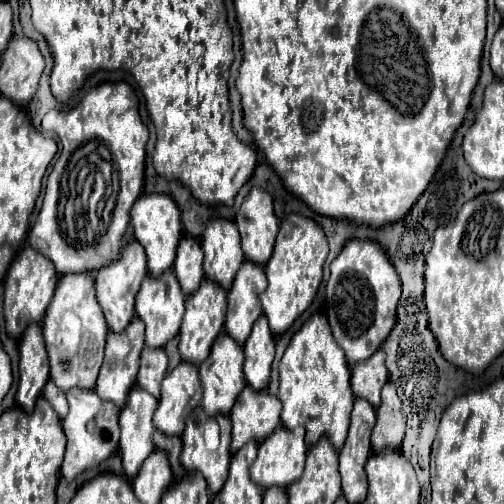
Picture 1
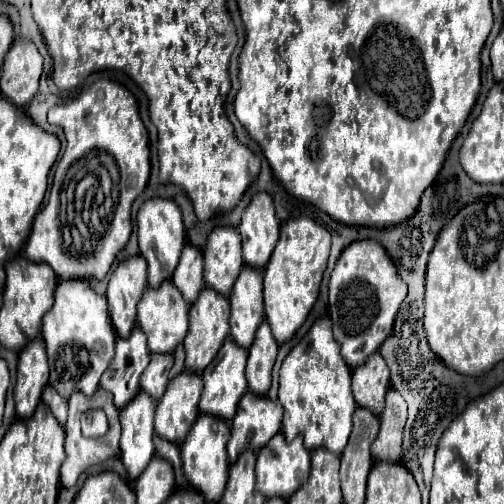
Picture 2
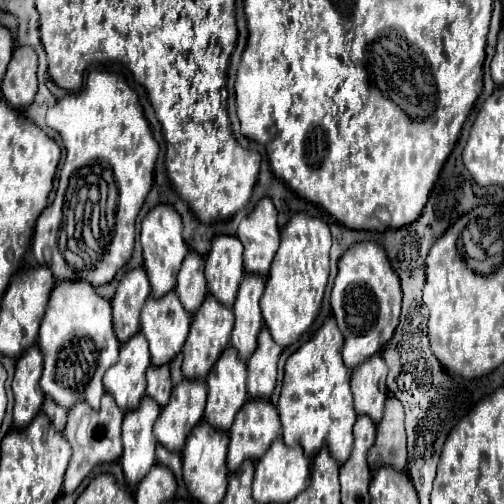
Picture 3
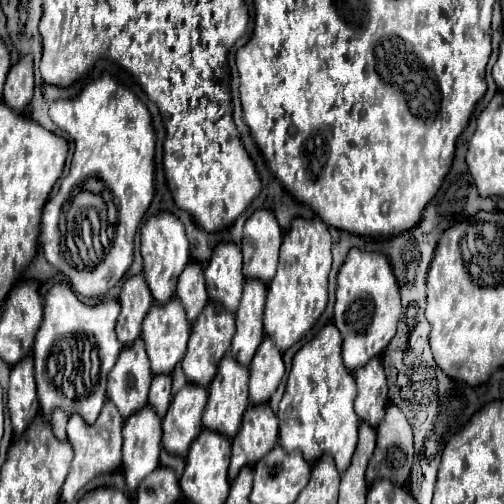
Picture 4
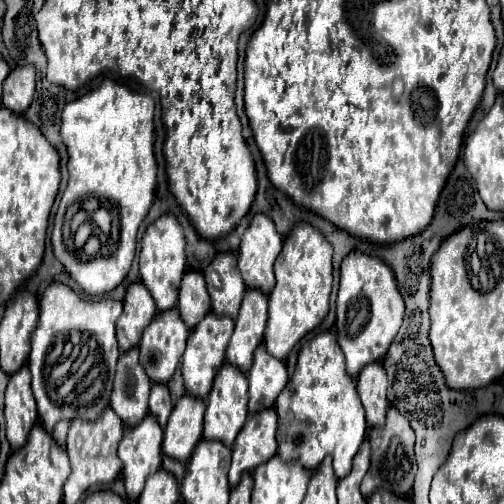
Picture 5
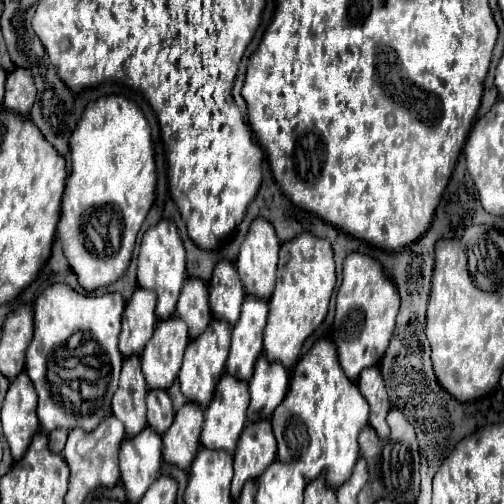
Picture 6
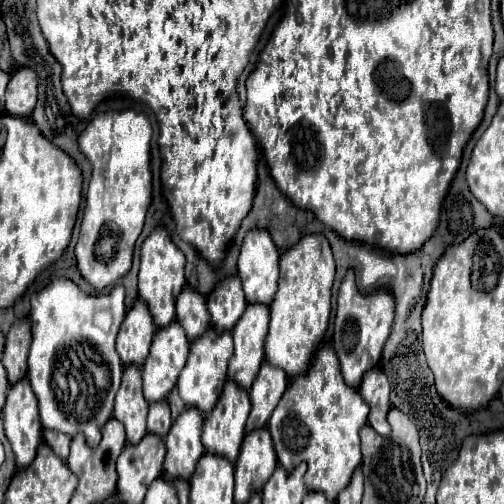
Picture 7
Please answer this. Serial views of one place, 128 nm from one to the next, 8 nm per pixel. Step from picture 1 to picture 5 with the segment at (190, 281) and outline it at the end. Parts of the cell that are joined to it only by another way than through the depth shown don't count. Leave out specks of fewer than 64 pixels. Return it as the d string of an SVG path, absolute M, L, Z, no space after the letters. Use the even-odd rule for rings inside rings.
M188 270L184 274L184 280L180 284L180 298L176 306L192 330L208 312L210 312L210 298L206 290L204 276L196 270Z

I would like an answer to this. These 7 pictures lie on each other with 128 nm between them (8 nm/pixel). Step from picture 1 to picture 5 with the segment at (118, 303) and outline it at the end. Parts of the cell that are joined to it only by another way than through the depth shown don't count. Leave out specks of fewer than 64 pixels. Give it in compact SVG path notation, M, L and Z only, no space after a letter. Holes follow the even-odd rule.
M138 280L128 286L124 296L124 312L116 322L116 336L120 350L128 350L140 344L144 328L156 314L156 304L148 288Z

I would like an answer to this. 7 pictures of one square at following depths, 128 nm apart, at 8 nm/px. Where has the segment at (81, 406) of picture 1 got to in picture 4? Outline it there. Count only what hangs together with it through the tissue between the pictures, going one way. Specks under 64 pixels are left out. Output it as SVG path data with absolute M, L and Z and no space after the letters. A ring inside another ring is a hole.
M112 400L104 402L104 408L98 416L98 420L90 426L82 420L82 416L72 414L68 420L68 442L74 448L74 460L72 460L72 470L66 476L66 482L62 486L62 500L64 502L72 502L74 496L78 494L78 490L82 486L86 486L94 476L104 474L104 472L112 472L120 466L122 462L122 424L124 418L120 416L120 412L116 410L116 406L112 404Z

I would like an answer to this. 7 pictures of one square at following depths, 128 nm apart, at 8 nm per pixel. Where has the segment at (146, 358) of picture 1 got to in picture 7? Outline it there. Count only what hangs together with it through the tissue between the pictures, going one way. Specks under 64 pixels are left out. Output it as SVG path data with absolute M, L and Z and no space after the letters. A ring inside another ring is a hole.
M166 400L152 402L150 410L148 410L148 432L166 436L166 432L170 430L170 424L172 424L172 418L170 418L168 402Z

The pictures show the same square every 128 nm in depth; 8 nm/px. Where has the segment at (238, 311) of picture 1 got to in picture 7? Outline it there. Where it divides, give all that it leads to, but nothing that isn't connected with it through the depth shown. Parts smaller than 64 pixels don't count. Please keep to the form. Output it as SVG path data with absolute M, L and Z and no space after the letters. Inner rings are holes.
M248 304L244 316L236 322L236 328L232 328L234 356L228 362L228 380L234 380L244 390L252 386L252 380L256 378L256 372L264 360L264 338L268 334L268 320L270 320L270 310L266 304Z

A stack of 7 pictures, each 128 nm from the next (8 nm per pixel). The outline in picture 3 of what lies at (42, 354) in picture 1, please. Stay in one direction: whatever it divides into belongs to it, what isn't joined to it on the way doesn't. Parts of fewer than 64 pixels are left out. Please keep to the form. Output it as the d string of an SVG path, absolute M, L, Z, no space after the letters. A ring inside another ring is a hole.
M32 346L28 348L28 352L24 352L18 358L16 364L16 374L14 374L14 382L12 382L12 392L14 392L14 426L16 428L24 428L32 416L36 416L42 408L44 402L44 392L40 392L40 372L44 370L44 356L40 356L40 348Z

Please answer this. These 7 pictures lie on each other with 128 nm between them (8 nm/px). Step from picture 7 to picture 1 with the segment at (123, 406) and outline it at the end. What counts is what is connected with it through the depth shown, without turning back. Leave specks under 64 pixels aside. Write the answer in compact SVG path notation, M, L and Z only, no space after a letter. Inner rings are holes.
M136 316L128 328L120 334L116 332L108 332L108 340L106 340L106 350L104 350L104 364L100 368L100 376L96 380L96 394L102 400L110 400L118 406L122 406L126 402L128 390L130 386L136 382L136 374L138 374L138 364L140 364L140 352L144 348L144 322Z

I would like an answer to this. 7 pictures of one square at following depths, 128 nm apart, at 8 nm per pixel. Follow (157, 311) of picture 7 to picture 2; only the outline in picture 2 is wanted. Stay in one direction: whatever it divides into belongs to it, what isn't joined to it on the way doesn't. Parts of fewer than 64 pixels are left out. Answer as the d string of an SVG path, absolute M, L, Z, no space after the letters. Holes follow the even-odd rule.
M150 198L146 200L136 214L138 224L138 246L140 254L148 262L148 284L156 288L162 280L170 280L172 272L178 264L182 246L184 246L184 224L182 224L182 212L174 200L168 198Z

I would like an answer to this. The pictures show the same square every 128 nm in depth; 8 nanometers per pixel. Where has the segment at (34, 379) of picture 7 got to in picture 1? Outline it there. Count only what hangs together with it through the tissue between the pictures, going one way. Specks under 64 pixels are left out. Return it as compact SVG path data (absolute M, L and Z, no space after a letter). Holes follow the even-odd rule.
M64 274L60 278L52 304L44 316L42 330L50 356L50 380L64 392L76 386L94 388L102 366L108 324L98 306L90 274Z

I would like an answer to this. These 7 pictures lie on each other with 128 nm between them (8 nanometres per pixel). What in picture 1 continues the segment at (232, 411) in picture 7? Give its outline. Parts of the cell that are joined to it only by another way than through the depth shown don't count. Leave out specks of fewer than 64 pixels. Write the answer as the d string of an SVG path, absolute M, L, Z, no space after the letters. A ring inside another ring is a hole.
M220 332L220 336L216 336L216 340L214 340L210 356L198 366L202 390L204 390L202 408L204 408L204 412L208 412L210 418L214 418L218 414L228 414L232 410L232 404L236 402L240 388L246 386L246 380L242 374L242 364L244 364L244 348L240 344L236 344L236 340L232 340L226 332Z

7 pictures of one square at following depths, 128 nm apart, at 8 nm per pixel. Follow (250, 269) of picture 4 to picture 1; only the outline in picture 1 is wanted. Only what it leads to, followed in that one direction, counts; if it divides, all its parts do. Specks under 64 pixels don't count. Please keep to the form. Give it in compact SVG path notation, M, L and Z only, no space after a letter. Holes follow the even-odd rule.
M256 186L250 190L236 214L236 226L242 236L246 260L264 266L274 252L274 238L278 232L274 204L266 190Z

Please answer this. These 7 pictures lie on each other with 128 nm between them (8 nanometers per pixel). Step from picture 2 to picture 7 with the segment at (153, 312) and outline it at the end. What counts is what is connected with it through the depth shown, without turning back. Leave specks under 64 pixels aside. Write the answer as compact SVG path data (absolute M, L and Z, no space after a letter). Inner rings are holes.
M180 322L168 324L168 328L158 328L152 340L152 352L142 366L144 378L144 398L148 402L164 400L174 388L180 370L186 364L190 342L184 336Z

